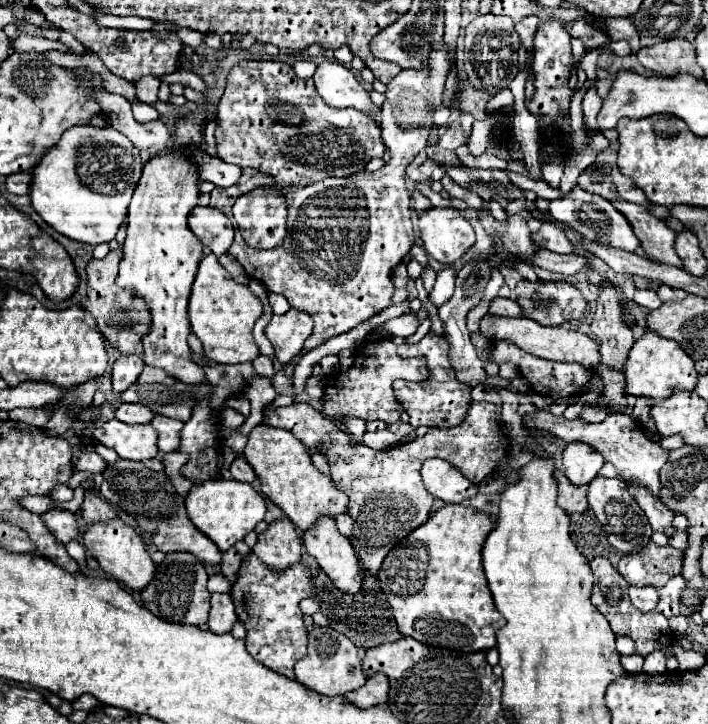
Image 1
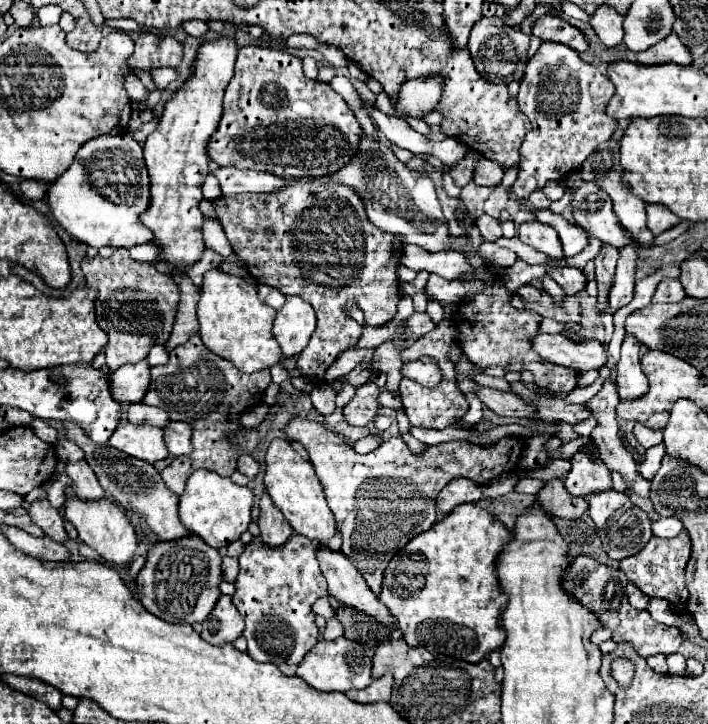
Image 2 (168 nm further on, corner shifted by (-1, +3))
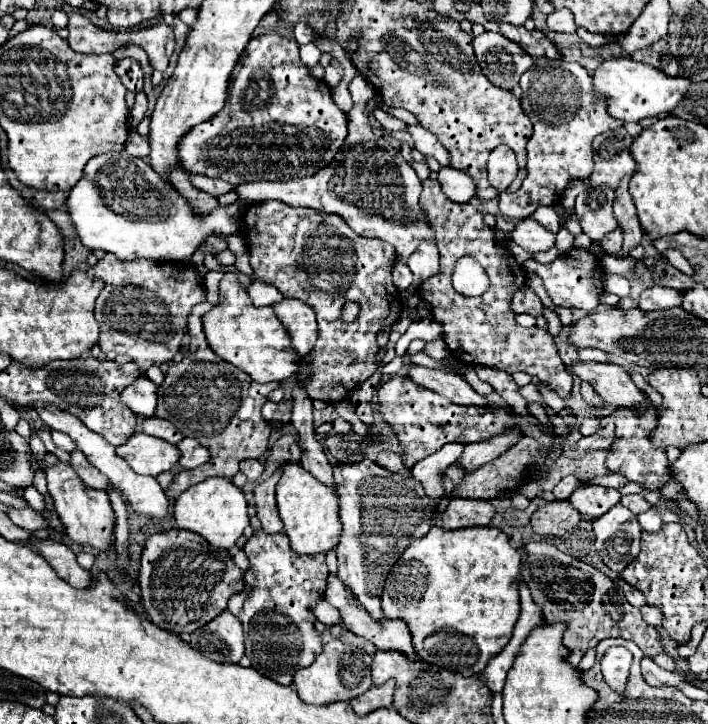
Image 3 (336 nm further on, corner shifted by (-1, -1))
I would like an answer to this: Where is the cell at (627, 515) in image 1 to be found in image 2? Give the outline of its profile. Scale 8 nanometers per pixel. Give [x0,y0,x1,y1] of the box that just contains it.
[588,489,652,561]

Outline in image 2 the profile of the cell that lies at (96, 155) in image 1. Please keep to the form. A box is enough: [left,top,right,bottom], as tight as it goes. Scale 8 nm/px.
[48,135,154,249]

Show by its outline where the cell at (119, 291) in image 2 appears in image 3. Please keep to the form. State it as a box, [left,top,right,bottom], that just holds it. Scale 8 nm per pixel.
[92,253,206,373]

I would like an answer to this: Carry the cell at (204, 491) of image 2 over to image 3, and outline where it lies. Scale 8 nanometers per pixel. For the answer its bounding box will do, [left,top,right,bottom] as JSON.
[174,477,248,549]

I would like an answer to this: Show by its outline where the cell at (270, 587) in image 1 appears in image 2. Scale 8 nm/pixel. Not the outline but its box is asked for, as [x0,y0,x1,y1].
[232,533,326,677]

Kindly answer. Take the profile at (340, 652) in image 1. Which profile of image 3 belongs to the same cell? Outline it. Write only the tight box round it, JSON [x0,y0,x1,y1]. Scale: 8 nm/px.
[294,639,372,705]

